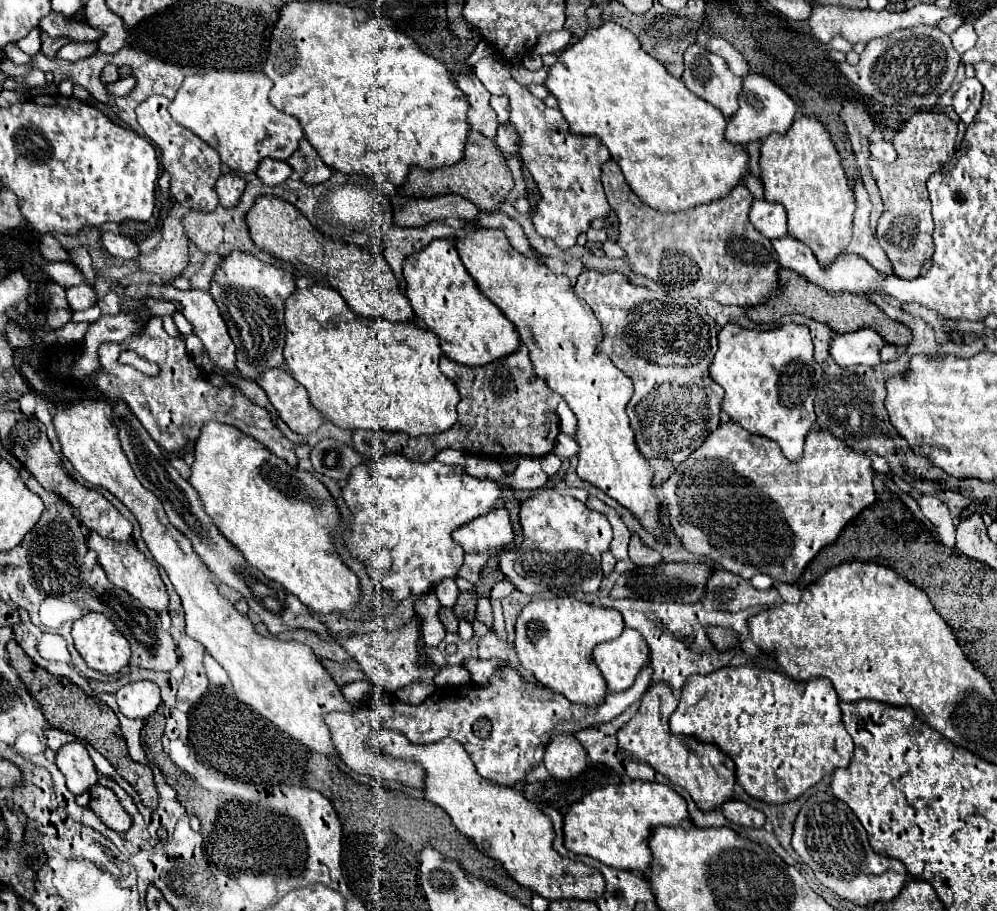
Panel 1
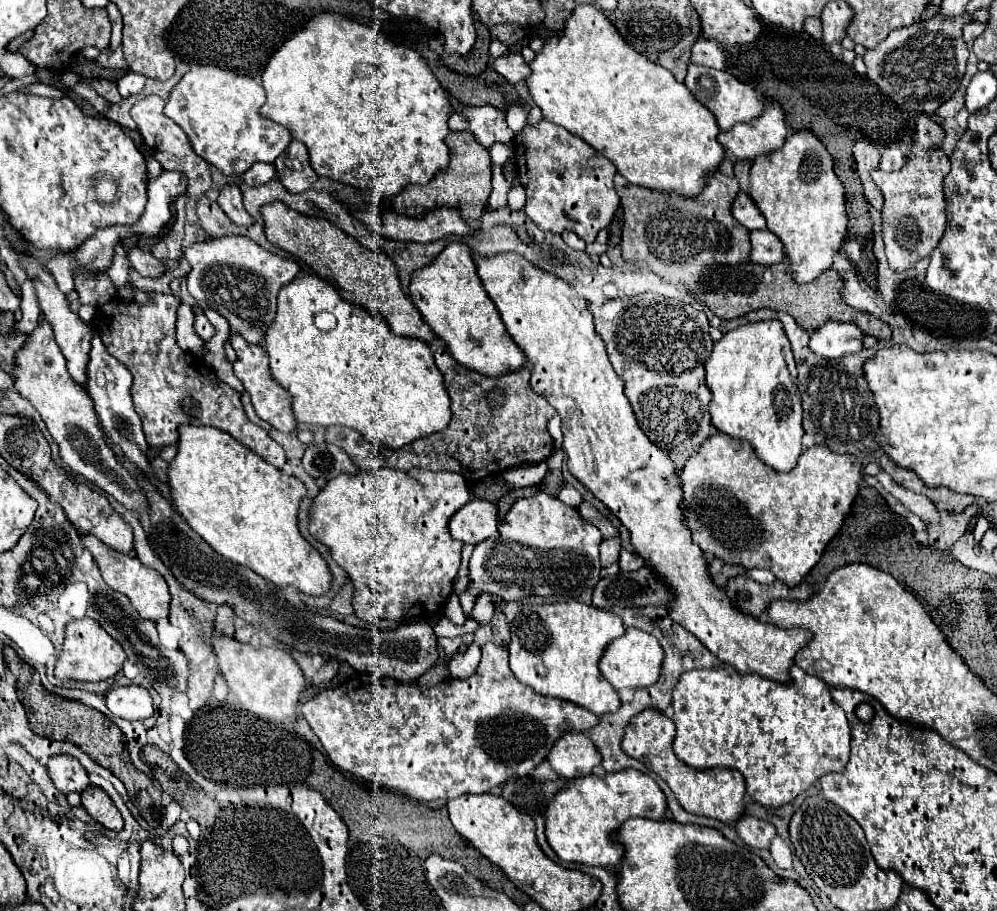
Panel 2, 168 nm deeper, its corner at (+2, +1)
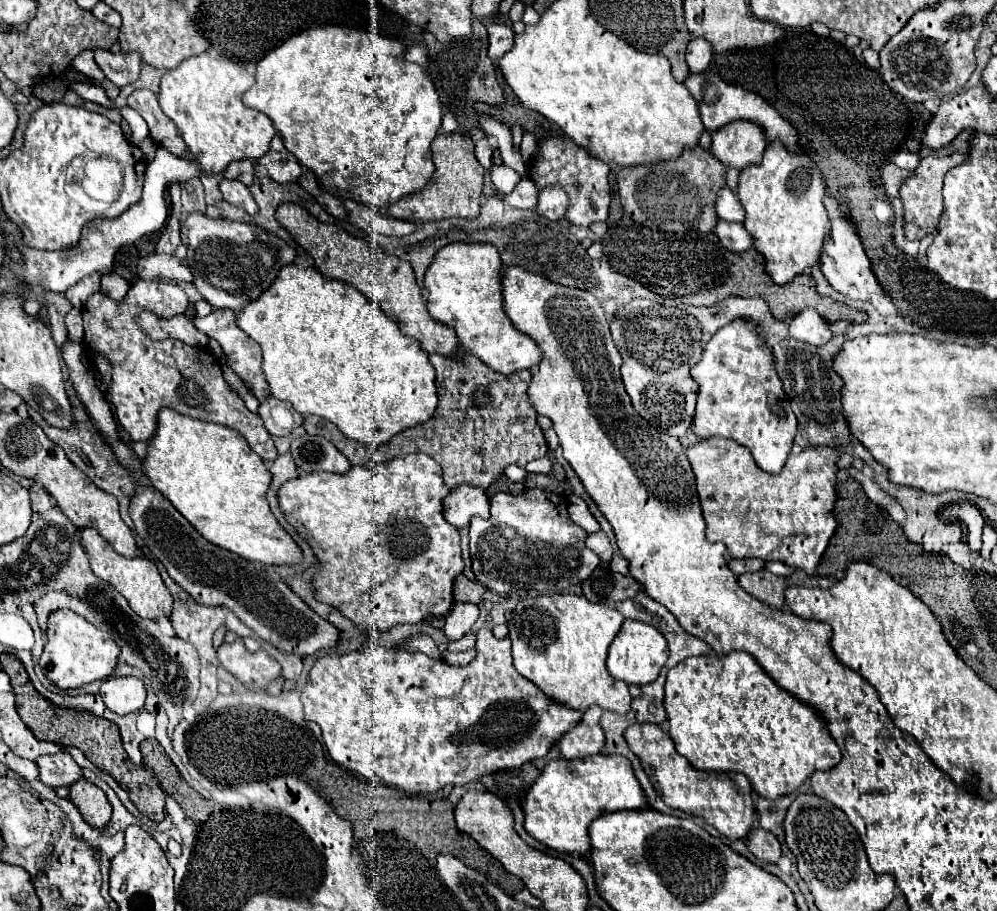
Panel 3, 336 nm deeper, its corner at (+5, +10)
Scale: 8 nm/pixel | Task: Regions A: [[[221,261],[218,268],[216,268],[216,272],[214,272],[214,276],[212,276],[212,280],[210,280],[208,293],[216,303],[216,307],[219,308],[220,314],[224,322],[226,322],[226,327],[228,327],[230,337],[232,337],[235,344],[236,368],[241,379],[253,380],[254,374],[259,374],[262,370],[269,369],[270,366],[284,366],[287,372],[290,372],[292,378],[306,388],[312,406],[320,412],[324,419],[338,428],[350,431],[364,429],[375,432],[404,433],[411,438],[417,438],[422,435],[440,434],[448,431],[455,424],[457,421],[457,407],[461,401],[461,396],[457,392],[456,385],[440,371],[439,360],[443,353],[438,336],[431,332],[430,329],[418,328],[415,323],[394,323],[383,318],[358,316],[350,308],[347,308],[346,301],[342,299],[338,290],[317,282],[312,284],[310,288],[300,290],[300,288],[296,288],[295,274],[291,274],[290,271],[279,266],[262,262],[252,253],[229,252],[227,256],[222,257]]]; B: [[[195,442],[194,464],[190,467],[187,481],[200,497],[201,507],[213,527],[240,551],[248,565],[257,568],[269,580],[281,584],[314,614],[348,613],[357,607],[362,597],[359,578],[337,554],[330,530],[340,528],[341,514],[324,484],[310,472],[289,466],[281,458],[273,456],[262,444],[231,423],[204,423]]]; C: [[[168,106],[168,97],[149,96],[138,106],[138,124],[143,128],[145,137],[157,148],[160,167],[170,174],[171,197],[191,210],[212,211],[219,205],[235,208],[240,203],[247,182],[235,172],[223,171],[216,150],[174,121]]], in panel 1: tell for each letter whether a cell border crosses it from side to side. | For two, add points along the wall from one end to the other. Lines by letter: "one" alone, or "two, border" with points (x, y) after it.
A: two, border (297, 288), (283, 302), (284, 342), (282, 363), (284, 365)
B: one
C: two, border (223, 171), (214, 186), (219, 204)

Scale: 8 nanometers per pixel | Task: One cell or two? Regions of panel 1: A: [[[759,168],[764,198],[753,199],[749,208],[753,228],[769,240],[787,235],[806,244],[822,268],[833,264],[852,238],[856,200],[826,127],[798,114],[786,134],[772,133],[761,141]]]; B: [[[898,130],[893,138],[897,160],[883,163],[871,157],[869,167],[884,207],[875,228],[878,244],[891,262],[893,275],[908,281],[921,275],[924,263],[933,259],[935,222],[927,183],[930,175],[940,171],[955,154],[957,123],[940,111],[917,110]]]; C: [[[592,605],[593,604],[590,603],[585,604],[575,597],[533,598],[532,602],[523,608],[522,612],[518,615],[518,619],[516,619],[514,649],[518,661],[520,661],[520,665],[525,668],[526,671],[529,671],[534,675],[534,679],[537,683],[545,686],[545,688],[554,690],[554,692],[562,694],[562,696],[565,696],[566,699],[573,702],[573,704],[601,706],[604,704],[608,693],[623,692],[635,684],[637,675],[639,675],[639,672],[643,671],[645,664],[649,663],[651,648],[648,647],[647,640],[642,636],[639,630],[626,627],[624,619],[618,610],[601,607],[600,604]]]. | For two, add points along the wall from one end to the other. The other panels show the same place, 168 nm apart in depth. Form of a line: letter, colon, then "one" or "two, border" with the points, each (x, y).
A: two, border (763, 199), (777, 202), (784, 209), (787, 234)
B: one
C: two, border (627, 627), (616, 637), (598, 643), (592, 650), (593, 661), (606, 682), (609, 692)

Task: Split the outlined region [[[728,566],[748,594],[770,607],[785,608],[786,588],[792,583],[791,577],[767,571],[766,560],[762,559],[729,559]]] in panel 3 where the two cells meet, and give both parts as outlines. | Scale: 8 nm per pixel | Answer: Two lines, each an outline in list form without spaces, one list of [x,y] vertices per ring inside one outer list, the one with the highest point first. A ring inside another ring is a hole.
[[[729,559],[729,568],[737,577],[743,573],[757,572],[766,569],[766,560],[762,559]]]
[[[766,569],[743,573],[738,576],[741,587],[748,593],[770,607],[784,609],[786,605],[786,588],[792,583],[791,577],[775,575]]]

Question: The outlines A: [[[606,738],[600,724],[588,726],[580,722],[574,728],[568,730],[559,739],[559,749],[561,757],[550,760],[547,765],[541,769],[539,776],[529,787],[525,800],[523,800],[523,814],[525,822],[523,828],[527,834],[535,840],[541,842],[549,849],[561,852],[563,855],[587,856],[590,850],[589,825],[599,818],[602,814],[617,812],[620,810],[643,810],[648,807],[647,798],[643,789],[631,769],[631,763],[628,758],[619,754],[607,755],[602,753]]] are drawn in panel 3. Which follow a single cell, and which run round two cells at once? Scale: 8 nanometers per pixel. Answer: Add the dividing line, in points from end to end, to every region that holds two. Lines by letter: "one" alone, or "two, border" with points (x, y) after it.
A: two, border (601, 753), (588, 755), (583, 759), (561, 757)

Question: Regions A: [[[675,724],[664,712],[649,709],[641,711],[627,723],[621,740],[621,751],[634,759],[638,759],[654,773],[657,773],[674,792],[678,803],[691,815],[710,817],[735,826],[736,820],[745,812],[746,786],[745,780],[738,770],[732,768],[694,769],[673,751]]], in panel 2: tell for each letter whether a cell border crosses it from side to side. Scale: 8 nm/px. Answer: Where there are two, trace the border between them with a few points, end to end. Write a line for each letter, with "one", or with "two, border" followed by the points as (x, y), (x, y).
A: one

